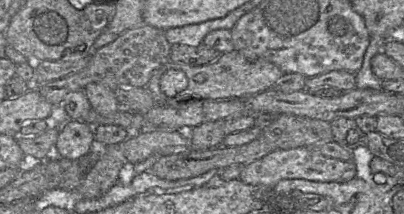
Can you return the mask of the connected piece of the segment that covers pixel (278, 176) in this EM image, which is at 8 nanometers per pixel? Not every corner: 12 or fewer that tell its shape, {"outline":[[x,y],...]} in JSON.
{"outline":[[316,146],[275,150],[242,166],[246,184],[346,182],[355,163]]}

